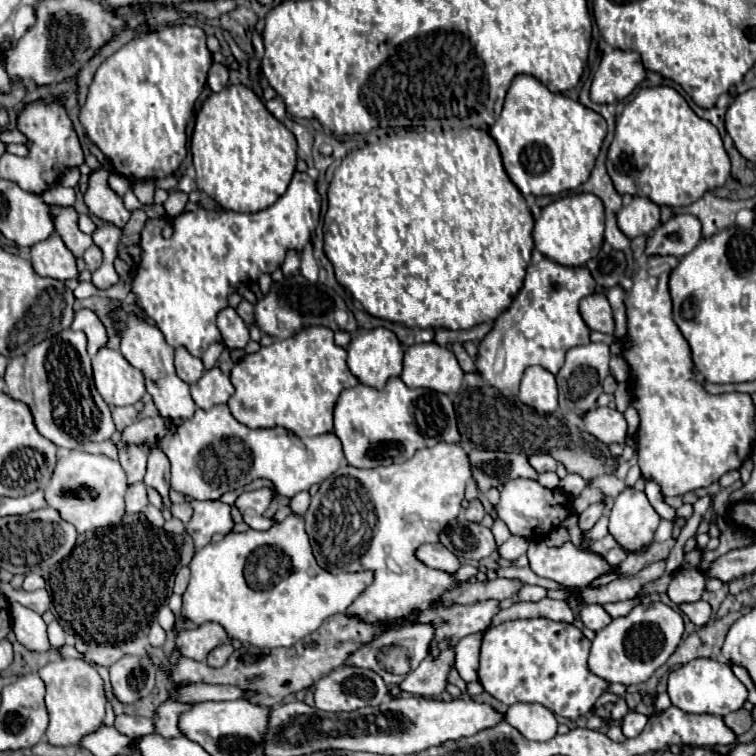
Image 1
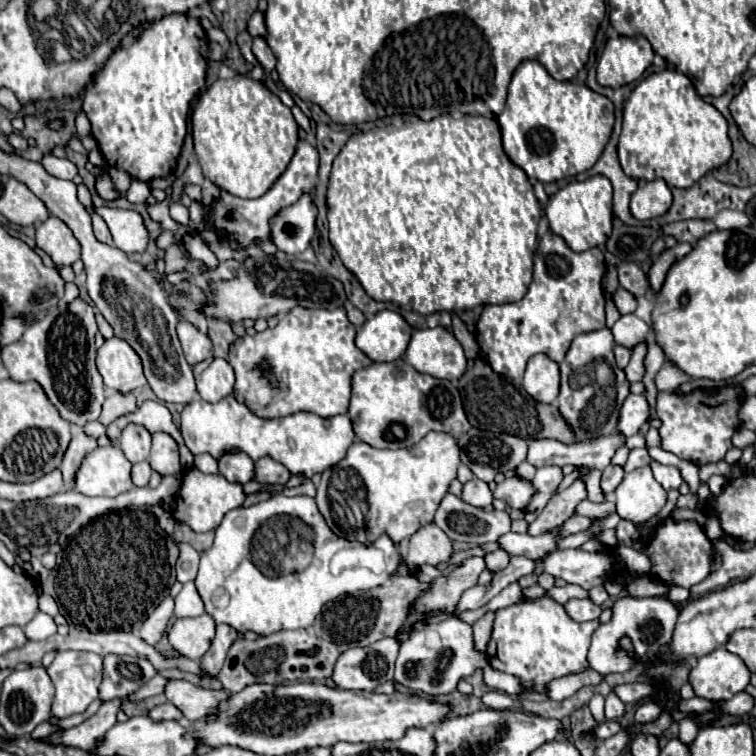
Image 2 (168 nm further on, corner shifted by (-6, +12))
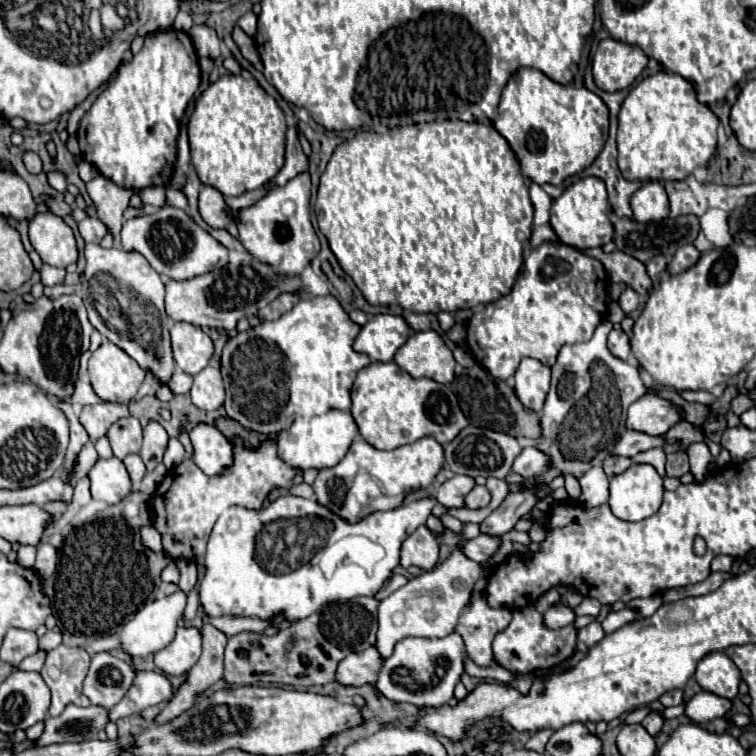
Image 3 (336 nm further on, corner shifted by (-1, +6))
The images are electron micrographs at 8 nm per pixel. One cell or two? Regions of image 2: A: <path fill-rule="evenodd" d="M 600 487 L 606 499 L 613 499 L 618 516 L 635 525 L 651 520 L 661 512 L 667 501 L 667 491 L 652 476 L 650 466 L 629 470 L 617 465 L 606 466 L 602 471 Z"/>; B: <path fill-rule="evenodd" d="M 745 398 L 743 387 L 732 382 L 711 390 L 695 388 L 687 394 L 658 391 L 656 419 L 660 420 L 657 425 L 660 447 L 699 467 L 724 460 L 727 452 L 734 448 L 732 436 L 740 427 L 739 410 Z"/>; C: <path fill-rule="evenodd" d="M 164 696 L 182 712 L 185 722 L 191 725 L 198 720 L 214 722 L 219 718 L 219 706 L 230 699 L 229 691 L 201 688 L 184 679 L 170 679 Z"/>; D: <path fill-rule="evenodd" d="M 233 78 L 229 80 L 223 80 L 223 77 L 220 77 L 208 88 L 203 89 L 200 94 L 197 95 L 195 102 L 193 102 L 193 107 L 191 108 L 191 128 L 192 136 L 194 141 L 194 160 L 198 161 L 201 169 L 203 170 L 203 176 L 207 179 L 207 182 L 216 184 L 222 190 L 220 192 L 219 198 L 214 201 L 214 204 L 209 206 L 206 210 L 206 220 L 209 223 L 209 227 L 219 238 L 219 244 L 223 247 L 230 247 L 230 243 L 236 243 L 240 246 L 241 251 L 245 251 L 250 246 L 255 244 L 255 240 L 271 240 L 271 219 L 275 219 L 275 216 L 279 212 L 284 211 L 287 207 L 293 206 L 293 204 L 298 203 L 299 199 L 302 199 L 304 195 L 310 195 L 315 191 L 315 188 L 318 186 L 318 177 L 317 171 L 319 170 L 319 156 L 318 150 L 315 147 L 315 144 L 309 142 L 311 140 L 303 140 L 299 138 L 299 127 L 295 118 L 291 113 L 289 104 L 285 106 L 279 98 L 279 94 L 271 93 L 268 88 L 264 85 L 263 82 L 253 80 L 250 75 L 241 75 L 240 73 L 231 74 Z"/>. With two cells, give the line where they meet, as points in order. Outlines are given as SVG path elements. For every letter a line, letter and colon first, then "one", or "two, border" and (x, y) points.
A: two, border (627, 470), (615, 488), (612, 495), (613, 498)
B: one
C: one
D: two, border (299, 139), (285, 169), (272, 186), (258, 197), (244, 198), (224, 189), (222, 190)

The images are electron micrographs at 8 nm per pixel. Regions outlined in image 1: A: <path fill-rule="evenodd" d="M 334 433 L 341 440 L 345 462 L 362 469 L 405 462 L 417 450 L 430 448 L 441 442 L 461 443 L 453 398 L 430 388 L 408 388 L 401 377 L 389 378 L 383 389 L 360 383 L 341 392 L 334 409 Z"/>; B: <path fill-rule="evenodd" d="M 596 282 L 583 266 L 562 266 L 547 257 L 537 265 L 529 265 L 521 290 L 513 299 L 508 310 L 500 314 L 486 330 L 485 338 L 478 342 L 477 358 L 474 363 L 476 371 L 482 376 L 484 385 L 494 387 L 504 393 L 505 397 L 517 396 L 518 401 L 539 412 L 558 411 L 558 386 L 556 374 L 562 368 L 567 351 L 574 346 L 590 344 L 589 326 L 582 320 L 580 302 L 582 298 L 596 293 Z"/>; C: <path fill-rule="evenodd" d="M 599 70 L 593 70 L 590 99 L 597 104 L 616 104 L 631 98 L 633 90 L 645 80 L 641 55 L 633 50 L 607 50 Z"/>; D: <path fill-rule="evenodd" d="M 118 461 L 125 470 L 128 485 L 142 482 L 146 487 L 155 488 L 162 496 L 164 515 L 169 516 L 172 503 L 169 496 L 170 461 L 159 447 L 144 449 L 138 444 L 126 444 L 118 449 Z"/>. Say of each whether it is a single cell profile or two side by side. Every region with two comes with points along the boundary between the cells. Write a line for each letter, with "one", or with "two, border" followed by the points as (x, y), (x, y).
A: one
B: two, border (555, 375), (541, 365), (533, 364), (523, 372), (516, 395)
C: one
D: two, border (147, 450), (145, 465), (144, 480)

